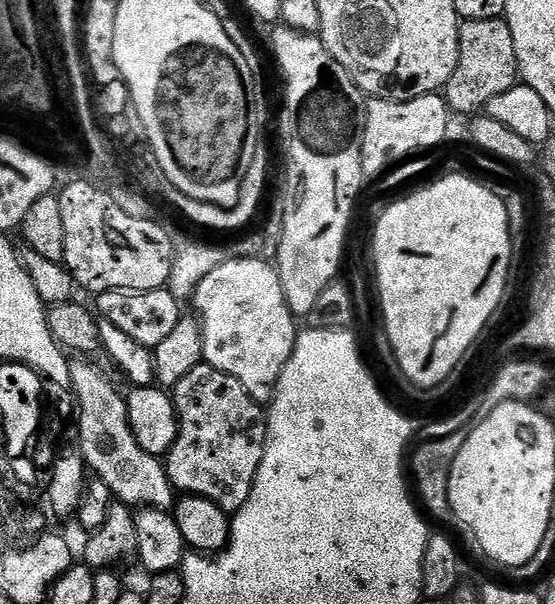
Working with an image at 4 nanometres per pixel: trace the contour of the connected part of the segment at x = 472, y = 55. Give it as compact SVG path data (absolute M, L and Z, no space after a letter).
M506 20L463 21L459 27L459 62L445 86L448 110L452 114L478 114L486 110L489 99L505 95L518 81L517 51L513 51L513 31L509 31Z

